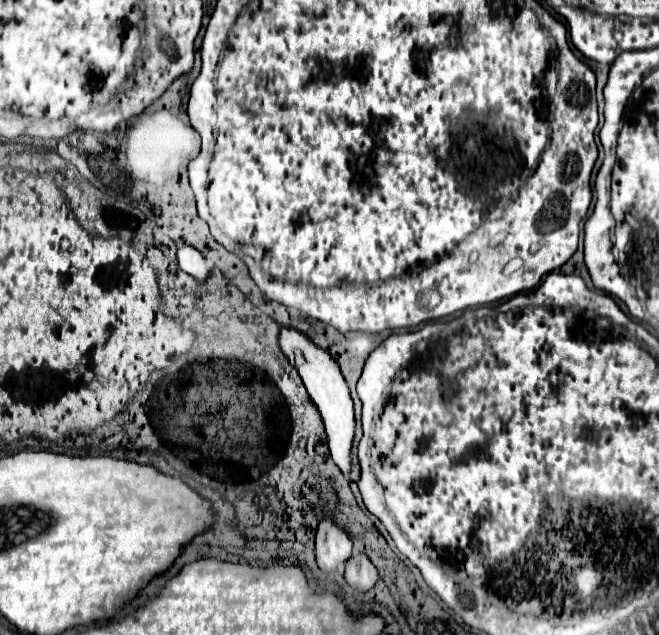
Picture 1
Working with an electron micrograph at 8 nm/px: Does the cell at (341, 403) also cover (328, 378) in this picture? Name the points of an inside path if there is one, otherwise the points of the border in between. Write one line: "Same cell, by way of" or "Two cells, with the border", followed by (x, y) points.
Same cell, by way of (331, 391)

